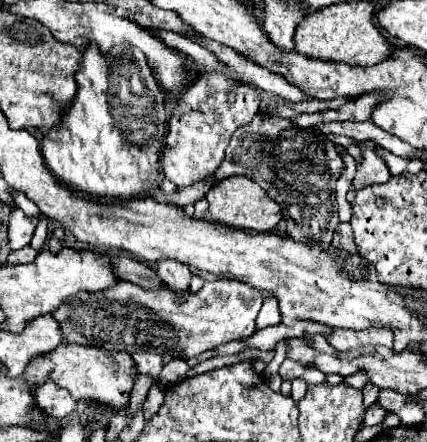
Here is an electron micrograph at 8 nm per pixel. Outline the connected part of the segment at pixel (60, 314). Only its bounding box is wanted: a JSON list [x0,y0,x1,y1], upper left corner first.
[51,280,261,358]

